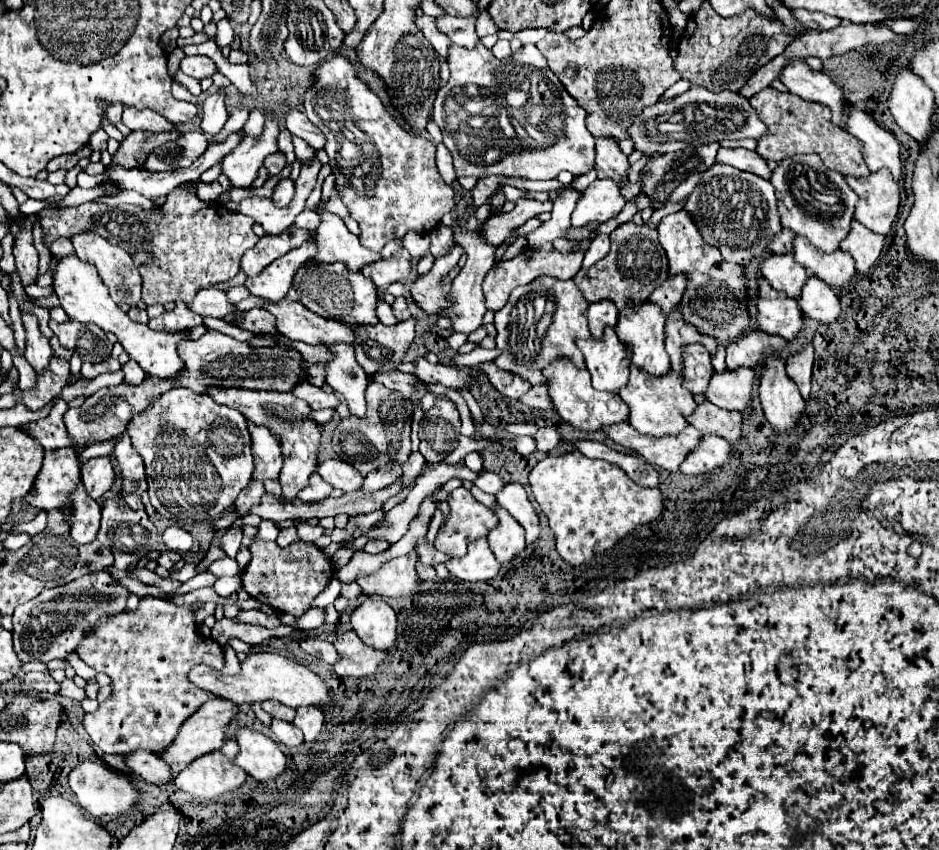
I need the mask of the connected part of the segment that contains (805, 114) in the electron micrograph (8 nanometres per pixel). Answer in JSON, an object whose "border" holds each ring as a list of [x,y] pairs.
{"border":[[[774,88],[760,90],[750,98],[750,104],[758,112],[758,118],[766,124],[766,134],[756,140],[756,152],[764,160],[780,162],[786,156],[816,152],[830,170],[836,170],[844,176],[866,176],[870,172],[862,162],[862,146],[858,146],[850,134],[832,122],[830,110],[826,110],[824,104],[798,98],[790,92],[782,94]]]}

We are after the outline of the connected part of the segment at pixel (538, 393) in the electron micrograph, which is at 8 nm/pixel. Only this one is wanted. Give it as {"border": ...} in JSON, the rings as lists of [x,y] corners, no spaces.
{"border":[[[536,384],[532,386],[522,398],[520,398],[522,404],[530,406],[530,408],[544,408],[544,410],[550,410],[550,398],[546,394],[546,384]]]}

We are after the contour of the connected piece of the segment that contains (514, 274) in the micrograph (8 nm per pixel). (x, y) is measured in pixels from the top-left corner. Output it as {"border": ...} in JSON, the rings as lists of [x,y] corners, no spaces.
{"border":[[[524,250],[516,258],[492,266],[492,270],[490,270],[490,274],[486,274],[484,286],[482,286],[484,300],[486,300],[486,310],[498,312],[506,304],[510,292],[516,286],[528,284],[528,282],[532,282],[534,278],[538,278],[542,274],[550,274],[550,276],[562,278],[562,280],[572,278],[582,268],[582,258],[584,258],[584,250],[570,250],[570,252],[558,252],[558,250]]]}

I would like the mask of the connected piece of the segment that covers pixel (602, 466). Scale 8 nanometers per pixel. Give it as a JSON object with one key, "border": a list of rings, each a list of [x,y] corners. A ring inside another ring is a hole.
{"border":[[[578,450],[538,462],[530,472],[530,486],[554,530],[558,554],[572,566],[590,562],[594,554],[612,548],[628,532],[662,514],[658,488],[638,486],[620,466],[606,460],[590,460]]]}

